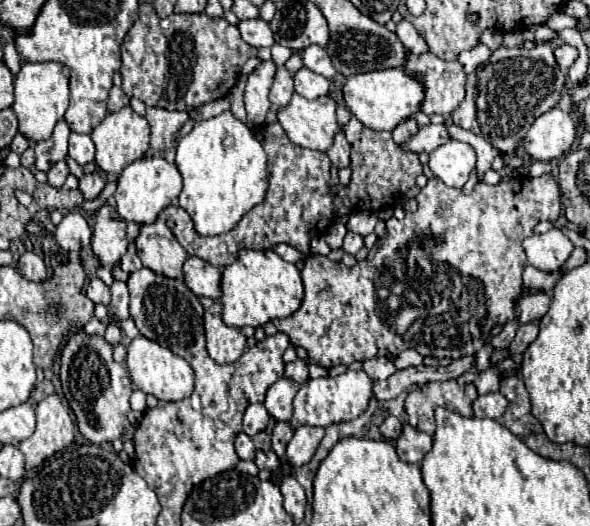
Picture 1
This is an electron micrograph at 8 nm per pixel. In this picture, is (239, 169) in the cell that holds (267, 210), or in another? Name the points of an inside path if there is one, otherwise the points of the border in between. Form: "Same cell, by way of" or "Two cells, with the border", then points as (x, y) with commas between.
Two cells, with the border (218, 235), (228, 233), (228, 231), (237, 227), (240, 219), (250, 209), (260, 204), (266, 196), (269, 187), (267, 155), (259, 137)

